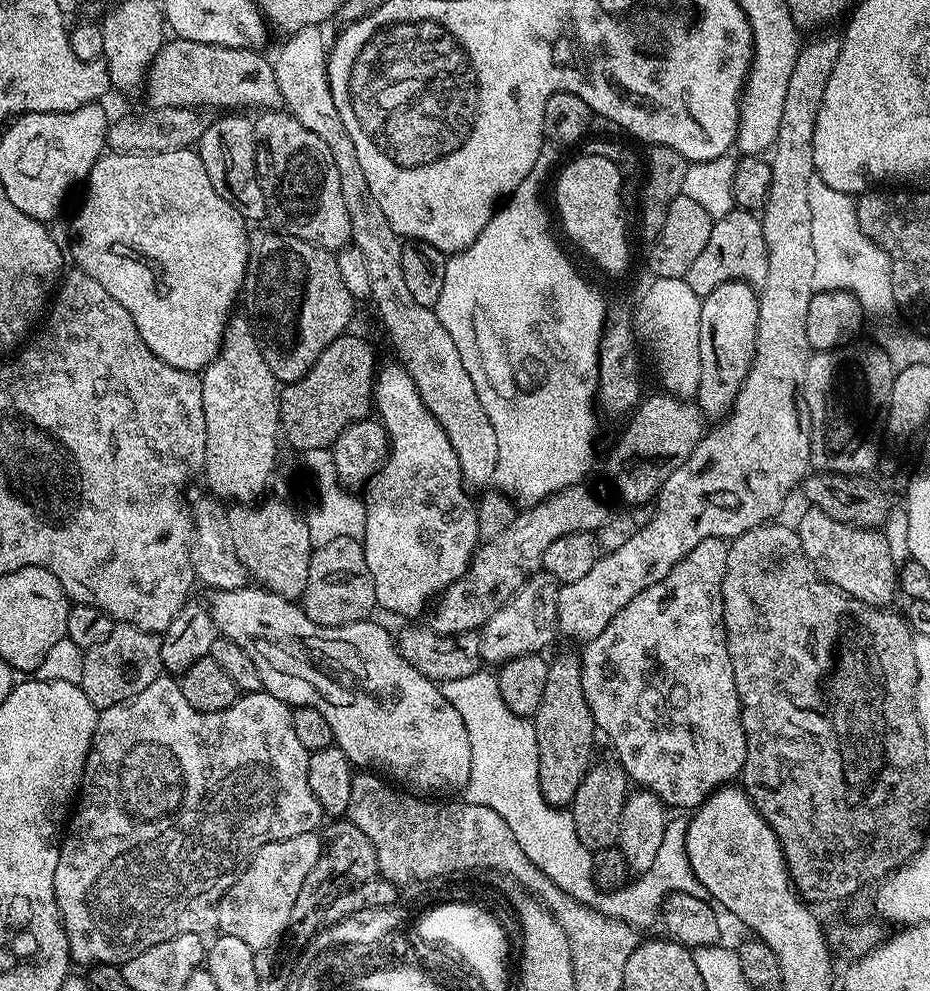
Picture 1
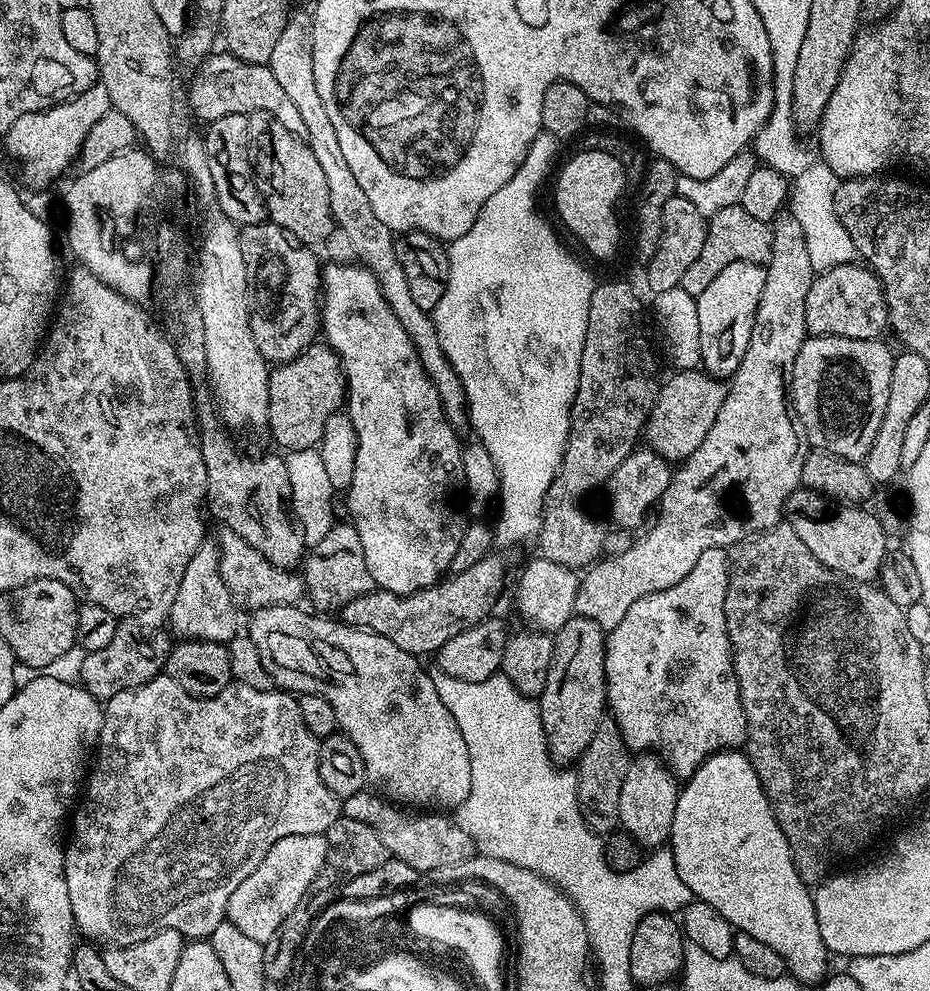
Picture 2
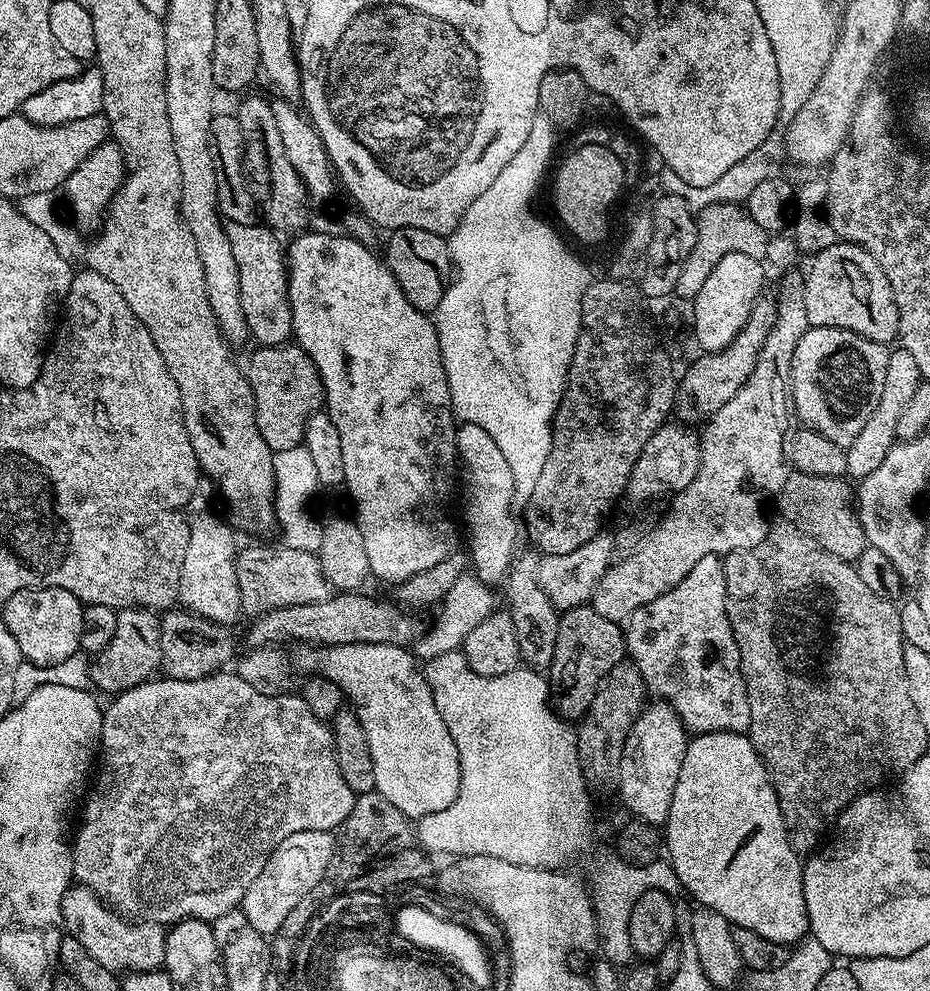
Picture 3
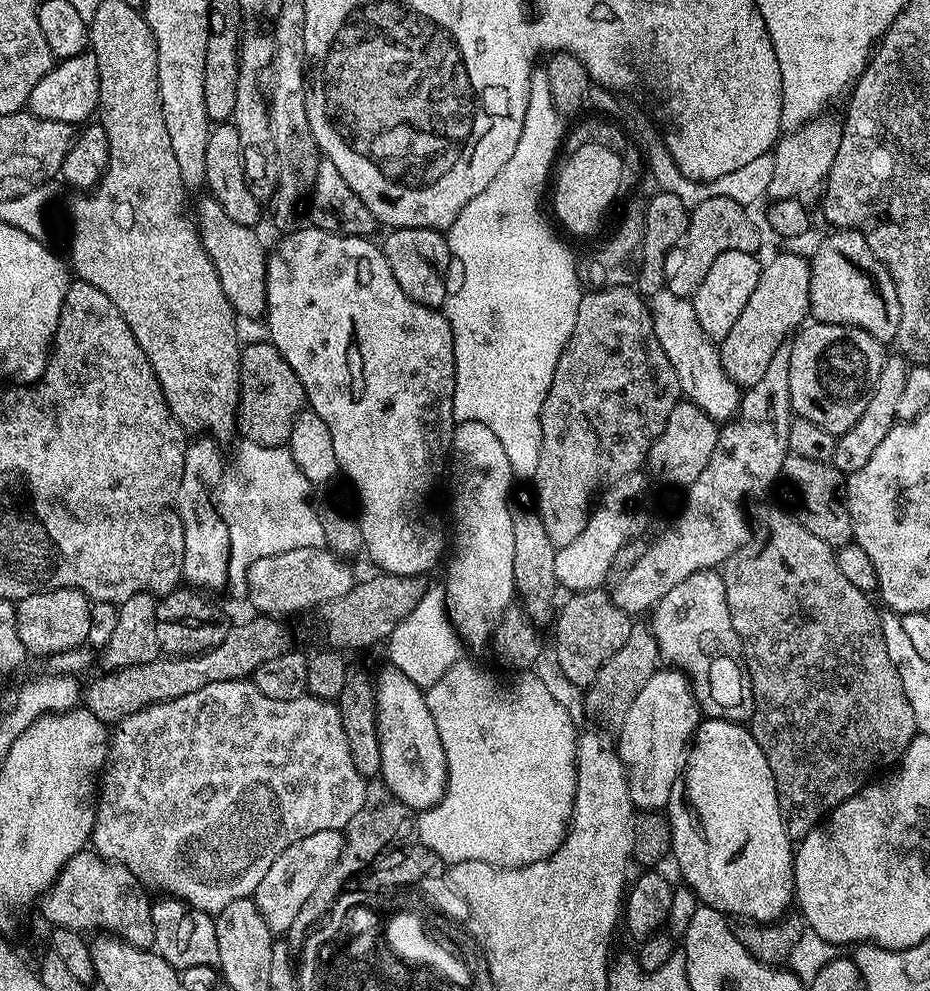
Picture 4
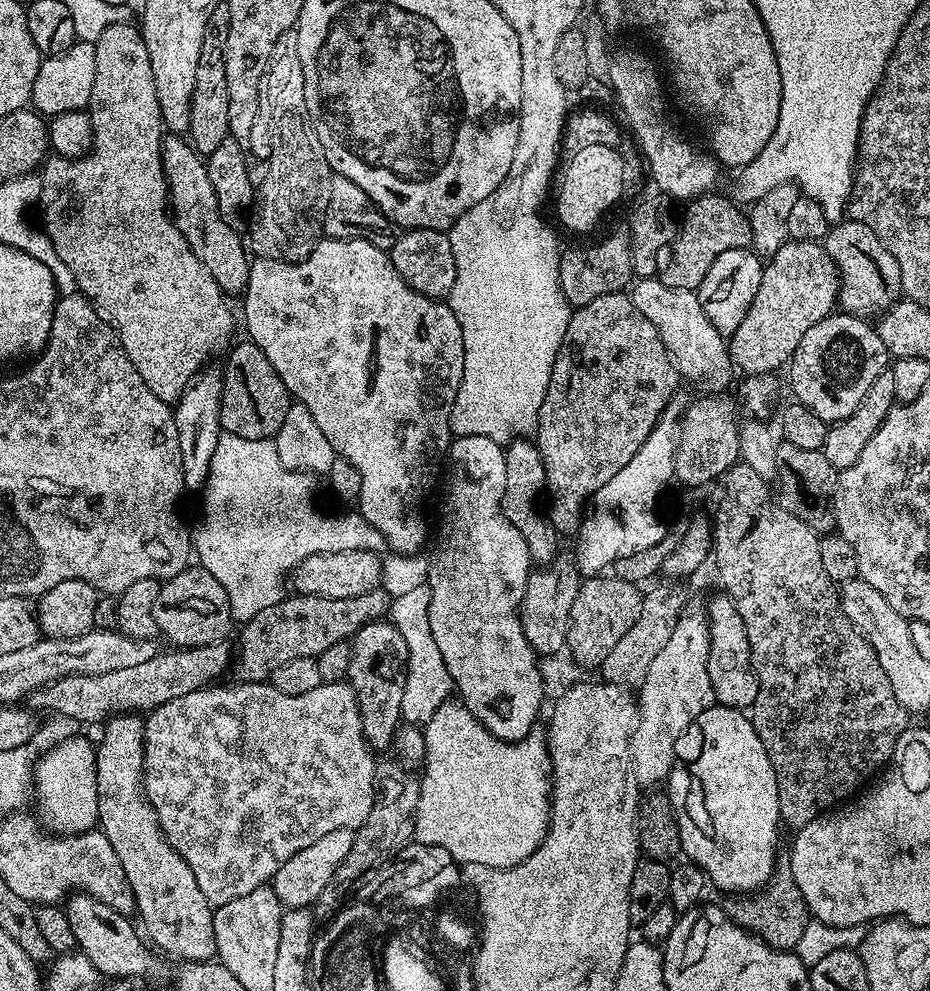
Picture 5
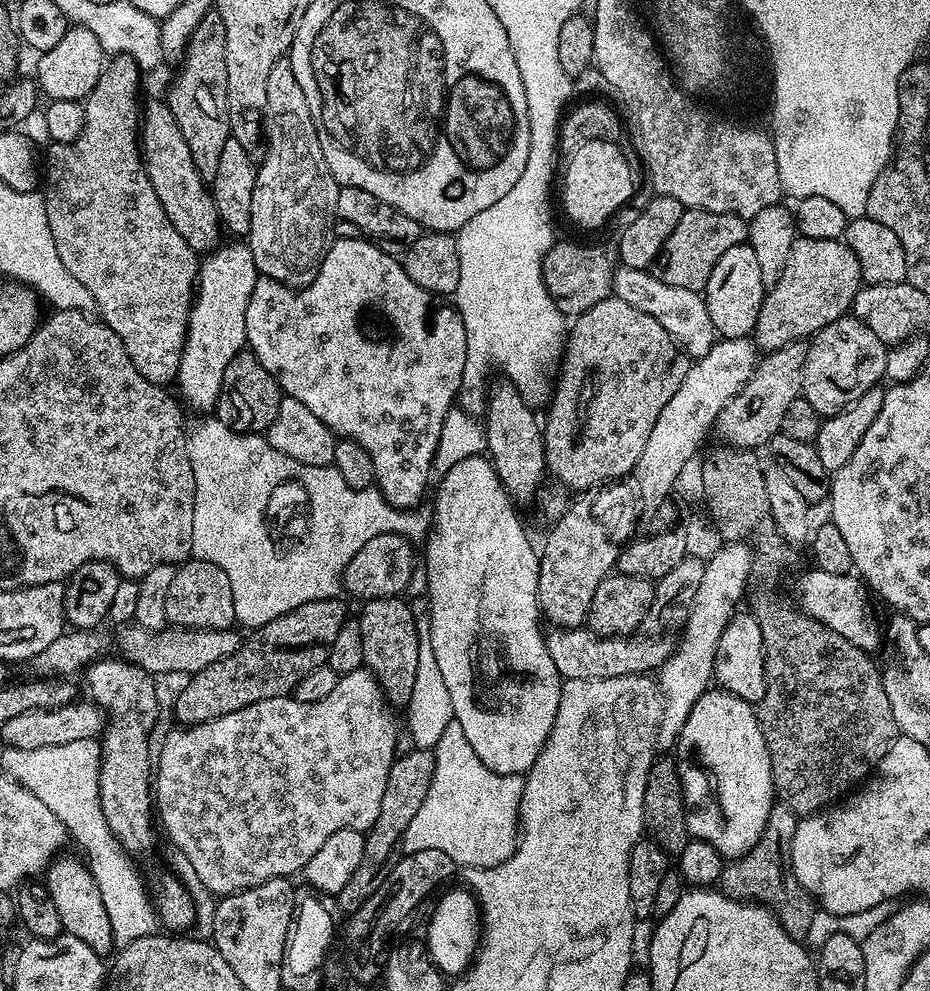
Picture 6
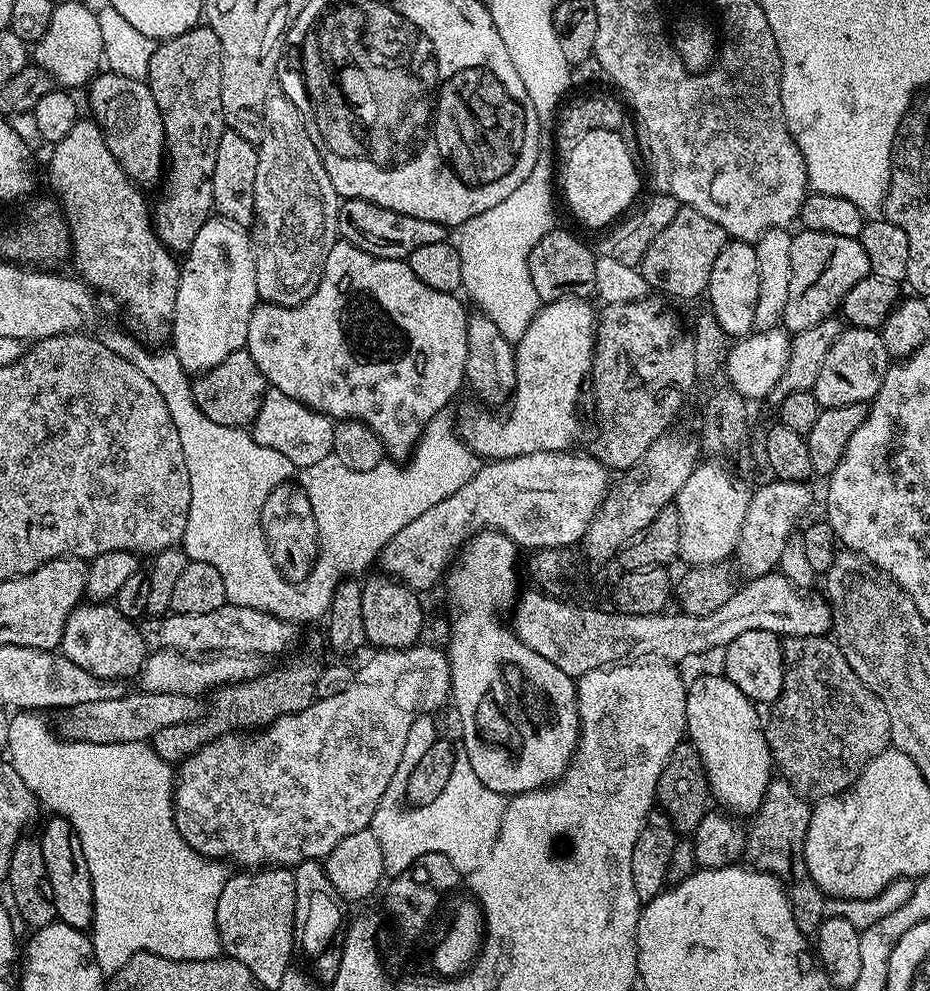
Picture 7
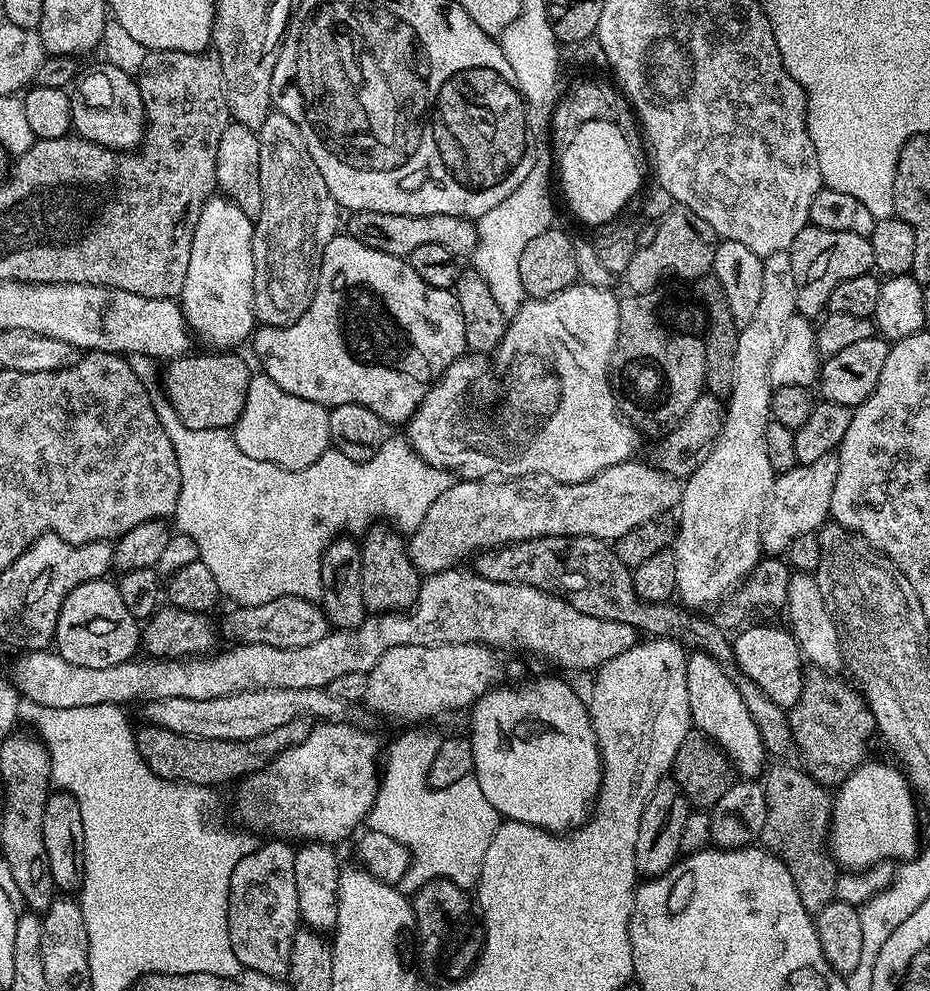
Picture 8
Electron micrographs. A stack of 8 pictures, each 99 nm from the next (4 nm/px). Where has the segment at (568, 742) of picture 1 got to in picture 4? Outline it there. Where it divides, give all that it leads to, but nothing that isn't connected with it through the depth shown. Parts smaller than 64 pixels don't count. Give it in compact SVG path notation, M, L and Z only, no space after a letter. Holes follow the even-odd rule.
M603 587L591 588L585 592L573 592L567 598L568 601L559 605L554 616L556 624L556 660L560 663L560 672L572 684L577 684L581 690L587 689L596 681L596 671L614 654L614 650L619 650L626 643L626 638L630 638L630 630L634 623L633 617L627 612L623 612L617 604L613 604L611 595Z

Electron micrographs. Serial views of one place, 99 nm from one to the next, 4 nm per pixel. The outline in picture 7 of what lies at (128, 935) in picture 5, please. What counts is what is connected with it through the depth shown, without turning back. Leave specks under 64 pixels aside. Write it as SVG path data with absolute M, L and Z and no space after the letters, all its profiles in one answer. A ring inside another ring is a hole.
M55 814L47 817L44 824L44 833L38 836L42 858L46 858L46 874L50 878L50 887L54 890L54 906L56 915L64 924L69 924L81 930L92 927L92 879L90 878L90 866L86 866L86 854L82 854L82 842L78 842L78 834L74 826L64 816Z

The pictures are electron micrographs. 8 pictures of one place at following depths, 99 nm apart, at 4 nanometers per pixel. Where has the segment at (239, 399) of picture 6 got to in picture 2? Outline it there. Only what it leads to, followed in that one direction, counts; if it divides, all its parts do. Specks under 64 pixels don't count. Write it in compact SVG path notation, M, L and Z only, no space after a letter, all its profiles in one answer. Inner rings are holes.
M313 342L302 354L285 364L277 364L268 374L268 393L270 394L270 410L266 432L285 453L301 452L307 448L316 448L322 438L322 430L326 426L326 418L330 414L341 411L346 404L346 379L340 357L324 342Z

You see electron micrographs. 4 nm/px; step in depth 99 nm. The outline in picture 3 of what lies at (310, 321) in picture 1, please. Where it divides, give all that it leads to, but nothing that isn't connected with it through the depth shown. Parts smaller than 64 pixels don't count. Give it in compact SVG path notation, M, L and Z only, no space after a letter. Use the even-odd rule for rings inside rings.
M263 223L227 225L230 238L230 254L234 254L234 262L238 268L238 282L240 283L240 301L242 314L246 318L248 335L260 346L279 346L289 343L292 336L292 308L288 305L288 266L286 263L286 248L275 236L277 233Z

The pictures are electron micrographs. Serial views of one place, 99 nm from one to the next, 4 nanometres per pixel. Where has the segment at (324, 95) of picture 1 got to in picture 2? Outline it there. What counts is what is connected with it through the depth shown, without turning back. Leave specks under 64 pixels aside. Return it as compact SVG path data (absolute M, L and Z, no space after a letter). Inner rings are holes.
M293 15L289 19L278 42L274 42L274 54L270 54L267 65L271 68L274 78L278 78L282 90L286 90L286 95L293 100L294 106L298 106L298 111L306 122L306 143L314 150L314 158L318 158L318 166L322 166L322 174L326 174L326 187L330 190L330 208L335 226L342 227L348 237L351 237L351 244L356 251L356 260L374 274L374 278L378 280L378 286L382 288L382 298L390 302L390 310L394 310L394 316L398 318L398 322L402 322L402 328L406 330L406 334L410 334L418 350L418 358L436 387L446 418L453 428L463 429L462 426L465 427L468 424L468 414L462 382L442 350L442 342L438 340L436 324L432 321L431 315L424 312L422 306L414 303L406 282L406 274L398 262L396 236L378 219L378 214L370 210L370 198L366 198L362 186L358 186L354 173L350 171L346 157L342 154L342 146L338 146L338 136L334 134L334 126L326 115L326 106L318 95L318 86L314 86L312 30L305 17L303 20L302 17Z

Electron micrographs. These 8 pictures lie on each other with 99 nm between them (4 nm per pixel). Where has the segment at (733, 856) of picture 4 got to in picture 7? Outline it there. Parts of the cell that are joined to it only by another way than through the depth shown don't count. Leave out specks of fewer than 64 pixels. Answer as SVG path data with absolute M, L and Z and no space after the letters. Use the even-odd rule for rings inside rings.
M722 674L700 676L687 689L686 736L700 755L711 799L725 804L720 806L729 813L754 814L760 808L766 786L774 778L772 755L764 736L762 716L756 713L757 705Z

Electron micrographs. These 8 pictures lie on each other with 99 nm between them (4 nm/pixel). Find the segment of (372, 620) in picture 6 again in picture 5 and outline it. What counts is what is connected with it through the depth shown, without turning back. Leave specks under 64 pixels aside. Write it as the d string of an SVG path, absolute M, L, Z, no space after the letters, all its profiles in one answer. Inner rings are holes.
M391 619L375 620L358 630L350 641L352 657L346 677L354 690L362 718L362 734L373 753L381 754L393 747L402 724L401 712L407 676L407 648L402 634Z

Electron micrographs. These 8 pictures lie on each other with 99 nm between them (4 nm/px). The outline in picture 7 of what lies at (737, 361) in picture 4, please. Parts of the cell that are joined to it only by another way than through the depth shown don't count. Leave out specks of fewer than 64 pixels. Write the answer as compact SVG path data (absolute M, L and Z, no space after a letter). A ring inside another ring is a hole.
M800 230L792 237L790 246L790 294L786 298L786 308L782 324L789 333L810 330L810 326L818 326L818 322L831 320L843 305L846 294L850 294L850 286L862 282L862 278L870 275L872 267L866 250L862 250L857 238L842 238L842 234L822 234Z

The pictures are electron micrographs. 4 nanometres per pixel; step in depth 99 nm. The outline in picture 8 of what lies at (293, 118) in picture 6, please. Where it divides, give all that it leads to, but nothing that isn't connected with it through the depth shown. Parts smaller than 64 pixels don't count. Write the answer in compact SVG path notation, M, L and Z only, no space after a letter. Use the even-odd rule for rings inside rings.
M273 110L258 135L264 205L252 230L256 318L261 325L284 328L306 314L320 281L324 251L337 236L342 216L340 220L337 202L310 158L310 141L302 138L299 124Z

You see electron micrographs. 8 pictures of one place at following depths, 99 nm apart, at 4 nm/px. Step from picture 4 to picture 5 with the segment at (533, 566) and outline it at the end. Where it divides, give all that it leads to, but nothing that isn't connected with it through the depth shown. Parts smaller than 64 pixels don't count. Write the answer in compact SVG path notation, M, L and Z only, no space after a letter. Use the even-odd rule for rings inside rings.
M517 438L504 448L504 457L506 458L506 486L502 490L502 510L514 526L514 530L522 534L528 557L537 565L547 566L558 555L561 537L548 520L548 513L542 503L546 496L544 486L546 470L542 462L542 454L531 439Z

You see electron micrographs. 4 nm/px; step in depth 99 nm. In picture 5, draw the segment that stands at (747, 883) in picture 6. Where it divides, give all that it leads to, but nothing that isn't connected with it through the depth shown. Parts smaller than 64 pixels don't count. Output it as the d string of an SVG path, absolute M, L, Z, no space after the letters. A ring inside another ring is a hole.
M787 870L773 872L772 879L758 892L736 894L725 900L728 901L723 901L722 904L724 915L738 927L745 928L747 932L767 942L771 948L783 952L796 949L810 919L806 898L802 898L802 890L798 890L798 882L794 882L792 873Z

